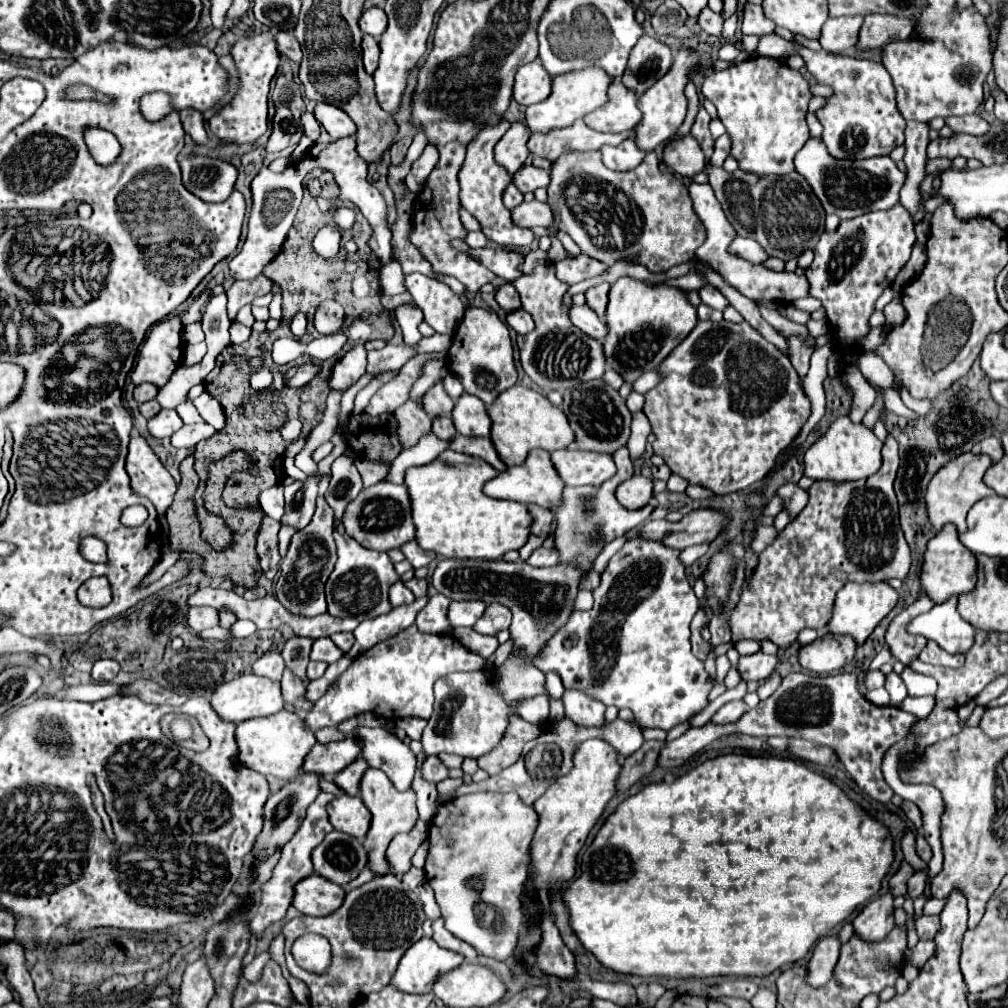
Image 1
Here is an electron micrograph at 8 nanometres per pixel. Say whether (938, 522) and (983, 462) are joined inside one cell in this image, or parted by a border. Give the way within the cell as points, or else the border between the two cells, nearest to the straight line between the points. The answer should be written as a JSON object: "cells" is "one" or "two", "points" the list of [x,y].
{"cells":"one","points":[[935,514]]}

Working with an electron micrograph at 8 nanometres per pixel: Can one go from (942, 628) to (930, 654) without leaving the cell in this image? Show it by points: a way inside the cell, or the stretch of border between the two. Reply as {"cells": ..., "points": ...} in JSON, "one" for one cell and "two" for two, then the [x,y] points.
{"cells":"two","points":[[928,640],[934,641],[935,643],[937,643],[939,647],[941,647],[942,650],[949,652],[951,655],[957,656],[958,654],[964,654]]}

